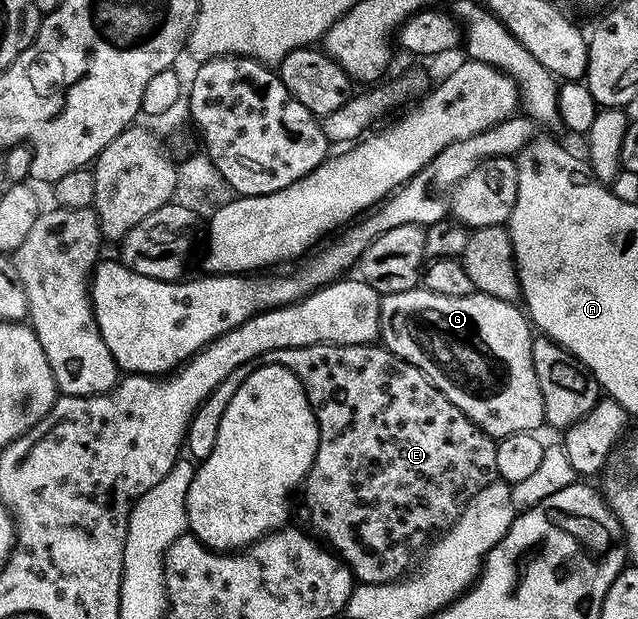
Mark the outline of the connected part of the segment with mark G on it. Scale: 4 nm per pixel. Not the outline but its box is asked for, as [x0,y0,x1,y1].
[380,285,546,441]

